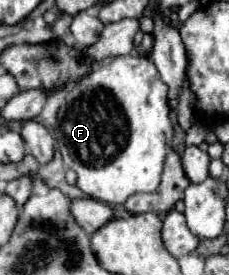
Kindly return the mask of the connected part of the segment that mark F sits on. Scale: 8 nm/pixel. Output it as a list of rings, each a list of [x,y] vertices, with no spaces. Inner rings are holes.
[[[117,56],[117,58],[111,58],[109,62],[99,62],[99,64],[93,64],[91,72],[85,74],[77,86],[71,88],[69,96],[65,98],[63,106],[59,108],[59,114],[57,114],[57,128],[55,128],[55,140],[57,140],[57,148],[63,156],[63,162],[77,172],[77,186],[89,196],[89,198],[95,198],[95,200],[101,200],[101,202],[107,202],[107,204],[123,204],[129,196],[133,194],[139,194],[139,192],[155,192],[157,186],[159,186],[159,178],[163,174],[163,162],[165,162],[165,156],[171,152],[173,148],[173,122],[169,118],[169,102],[167,102],[167,84],[159,78],[159,72],[155,70],[155,64],[147,58],[147,56]]]

